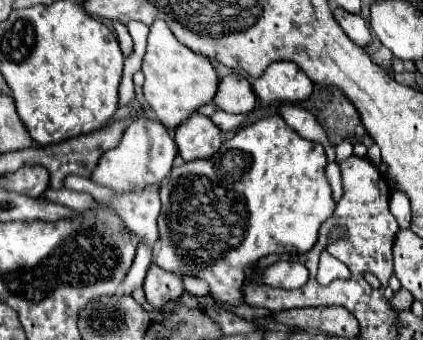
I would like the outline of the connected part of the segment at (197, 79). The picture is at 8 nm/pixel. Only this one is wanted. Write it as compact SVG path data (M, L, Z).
M156 20L150 26L148 34L148 50L142 64L144 72L144 96L152 106L156 118L170 130L188 120L200 106L210 104L214 100L214 92L218 88L218 74L210 60L192 52L188 46L176 40L166 22Z

